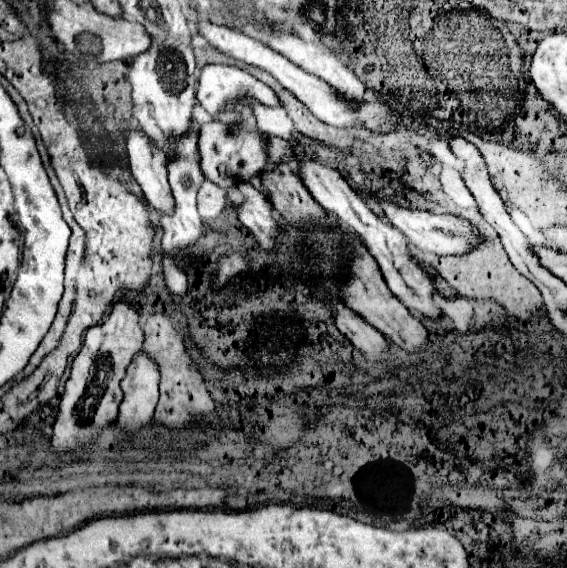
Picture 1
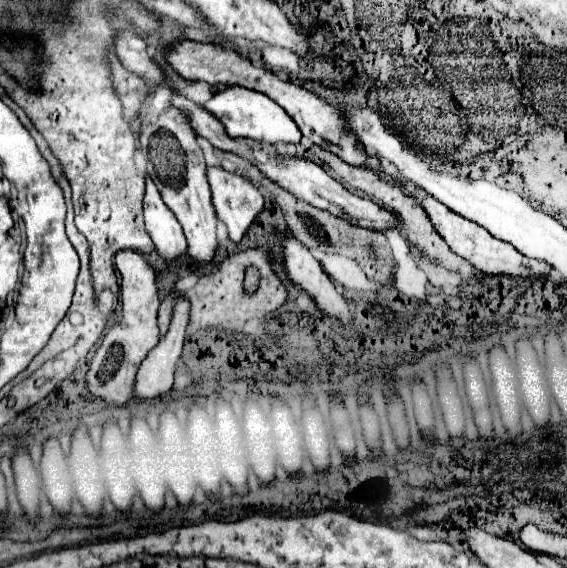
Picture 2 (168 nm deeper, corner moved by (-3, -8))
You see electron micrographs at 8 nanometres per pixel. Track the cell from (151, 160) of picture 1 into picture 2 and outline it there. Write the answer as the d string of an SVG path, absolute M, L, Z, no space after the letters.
M147 176L143 212L145 212L145 228L151 240L155 242L159 256L163 256L167 262L175 262L177 258L181 258L187 250L183 230L179 228L175 214L167 208L167 204L163 204L163 198L159 196L159 190L155 188L151 176Z

